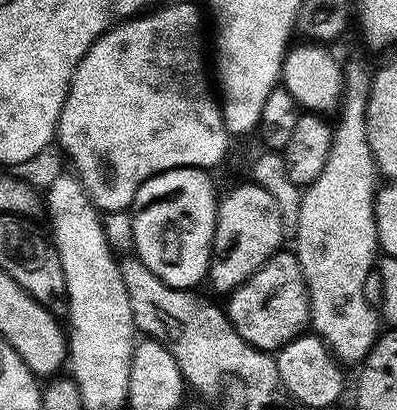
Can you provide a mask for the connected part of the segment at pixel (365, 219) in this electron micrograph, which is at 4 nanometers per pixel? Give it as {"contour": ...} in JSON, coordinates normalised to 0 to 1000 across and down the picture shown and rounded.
{"contour":[[[884,146],[877,156],[861,159],[864,168],[864,229],[859,237],[859,261],[851,266],[849,285],[854,283],[854,305],[846,300],[839,312],[834,334],[834,363],[829,366],[829,395],[819,395],[819,415],[809,415],[798,444],[771,451],[761,461],[763,480],[753,488],[753,549],[743,556],[743,598],[738,612],[751,624],[758,639],[758,659],[763,676],[773,690],[773,717],[783,724],[783,778],[781,798],[788,802],[791,817],[811,824],[814,832],[834,846],[834,861],[859,880],[866,890],[902,890],[929,863],[929,854],[945,841],[945,832],[960,817],[960,771],[952,759],[935,754],[935,741],[924,734],[924,722],[914,715],[914,700],[924,693],[924,671],[937,671],[940,656],[950,644],[950,622],[957,612],[955,583],[950,580],[950,551],[945,549],[945,471],[950,466],[950,412],[945,407],[945,388],[929,366],[929,346],[924,344],[924,241],[935,227],[935,190],[940,183],[937,168],[924,168],[924,156],[914,146]]]}

